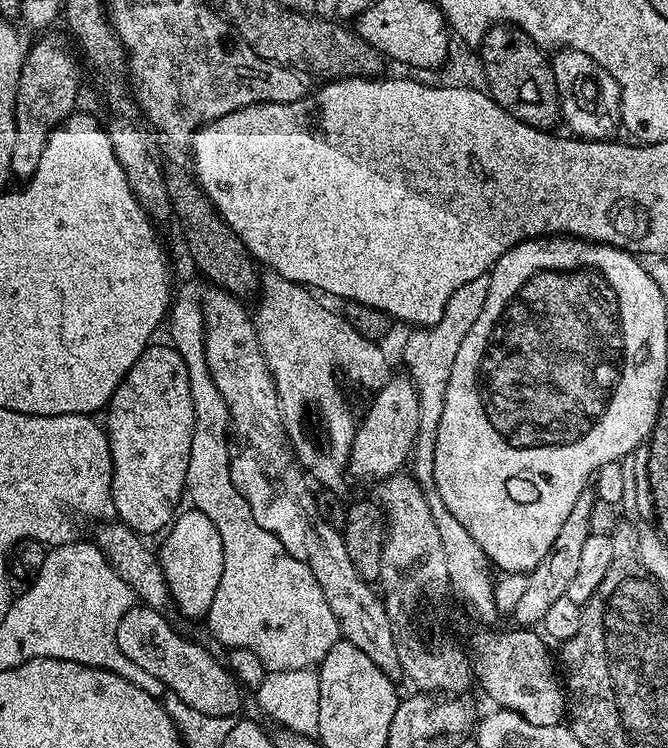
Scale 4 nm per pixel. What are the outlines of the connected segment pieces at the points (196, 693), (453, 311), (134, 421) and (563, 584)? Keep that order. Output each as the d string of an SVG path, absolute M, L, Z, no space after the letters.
M134 604L118 624L116 641L122 654L153 675L164 684L168 692L177 694L178 698L194 710L211 716L237 715L242 698L233 676L226 670L227 667L215 660L208 648L195 639L178 636L166 619L165 613L143 604Z
M487 275L474 278L474 282L466 282L459 290L454 290L450 302L446 302L446 310L436 324L412 330L408 341L404 344L404 364L406 375L416 387L418 394L418 428L416 440L412 443L410 472L422 486L431 485L434 481L434 446L438 434L438 422L442 422L442 406L446 406L446 386L450 382L450 370L454 367L454 357L458 354L458 346L470 334L470 326L478 322L478 314L486 306L488 293Z
M153 342L140 355L138 362L130 366L126 378L108 399L106 415L108 424L108 445L112 455L111 507L121 524L130 527L144 538L151 538L155 532L163 533L172 524L180 499L186 496L186 470L190 462L190 446L194 430L194 406L190 398L190 386L186 374L186 362L176 349L167 343Z
M585 490L580 495L578 502L574 502L574 507L570 510L566 522L562 522L562 530L558 530L558 538L554 538L554 546L550 546L546 558L538 562L533 572L527 573L528 585L518 605L520 620L524 623L521 625L539 625L544 619L546 610L550 610L550 605L566 595L570 586L570 578L574 578L574 573L578 570L578 557L582 555L582 546L586 546L586 538L593 535L591 530L593 501L594 496L591 491Z

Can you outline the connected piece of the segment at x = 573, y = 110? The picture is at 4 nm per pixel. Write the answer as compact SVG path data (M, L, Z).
M561 48L553 51L550 56L550 63L556 89L560 95L560 114L563 123L565 125L568 123L572 127L570 129L571 135L585 140L612 140L615 137L616 128L618 132L622 124L620 118L620 87L616 79L601 64L594 62L594 58L590 58L590 54L582 54L582 50Z

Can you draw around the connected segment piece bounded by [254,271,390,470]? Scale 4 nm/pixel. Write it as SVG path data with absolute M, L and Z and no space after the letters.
M265 271L261 277L260 306L254 312L256 337L278 390L285 425L302 423L308 412L308 404L320 410L320 420L328 435L328 448L333 453L316 448L312 440L295 441L295 459L305 470L328 468L332 463L340 466L348 463L348 450L352 446L358 420L352 417L351 408L346 406L336 371L348 368L350 377L356 378L358 383L365 384L371 390L379 390L390 378L380 346L371 340L364 340L346 318L339 319L315 298L305 285L290 282L277 272Z

